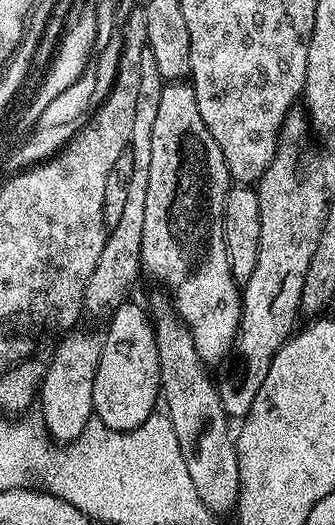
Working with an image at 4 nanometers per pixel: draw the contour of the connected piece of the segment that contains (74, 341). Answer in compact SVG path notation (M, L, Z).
M68 332L56 346L52 359L47 359L44 368L44 378L40 381L40 393L38 395L38 407L40 406L39 421L43 422L44 430L49 438L57 444L73 442L83 432L86 424L93 421L92 397L94 396L94 376L98 370L98 360L102 356L103 337L91 338L88 334L76 334Z

